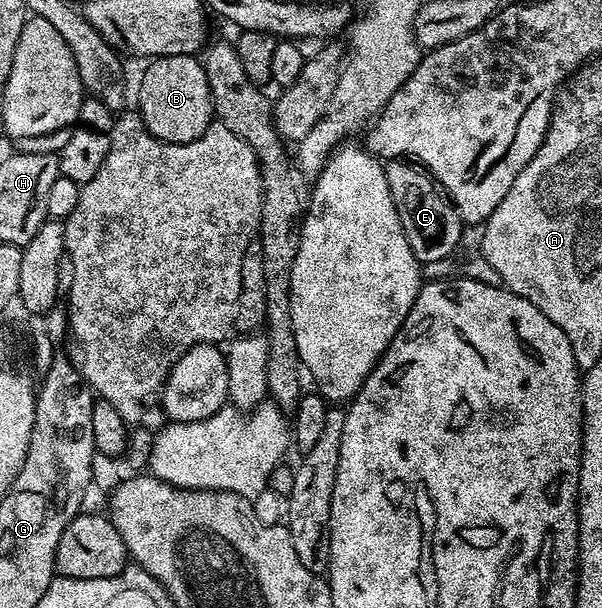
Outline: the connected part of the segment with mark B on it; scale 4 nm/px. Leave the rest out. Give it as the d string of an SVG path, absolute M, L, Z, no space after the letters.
M191 55L163 56L150 64L153 65L146 70L137 92L136 107L141 120L149 133L163 142L195 142L215 120L204 63Z

